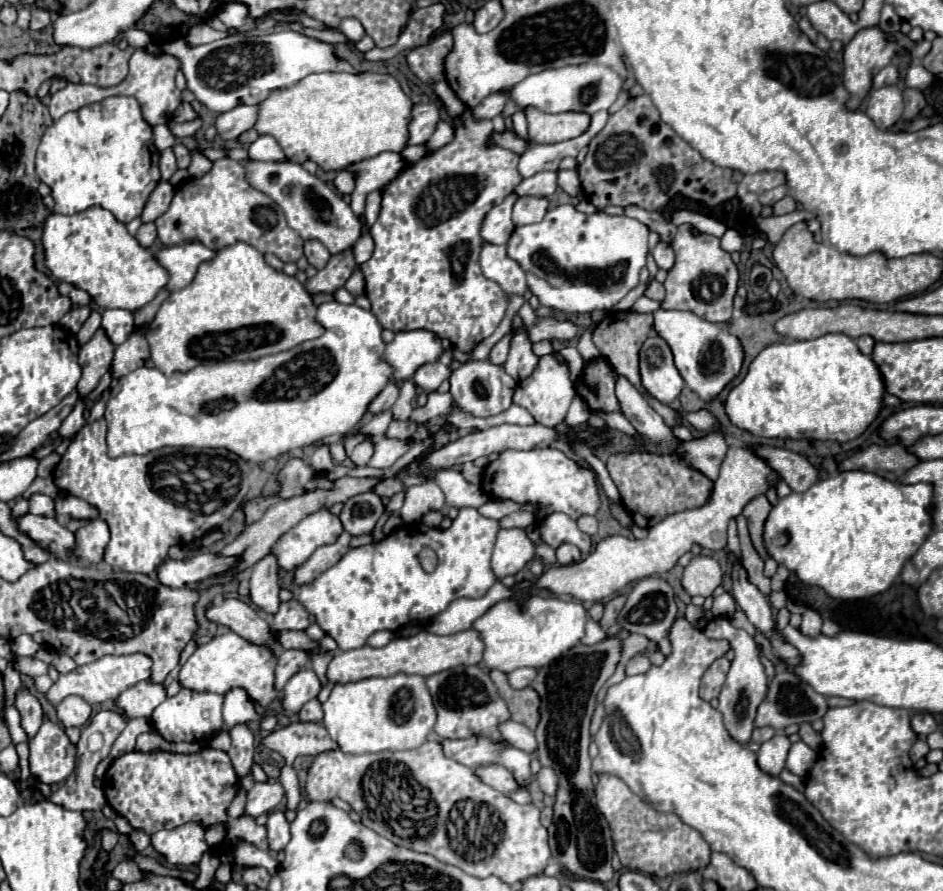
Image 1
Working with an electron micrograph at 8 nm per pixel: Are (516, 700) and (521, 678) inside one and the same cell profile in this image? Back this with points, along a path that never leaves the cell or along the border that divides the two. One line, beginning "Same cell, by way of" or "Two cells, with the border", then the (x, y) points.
Two cells, with the border (507, 674), (509, 685), (513, 689), (521, 690), (531, 686)

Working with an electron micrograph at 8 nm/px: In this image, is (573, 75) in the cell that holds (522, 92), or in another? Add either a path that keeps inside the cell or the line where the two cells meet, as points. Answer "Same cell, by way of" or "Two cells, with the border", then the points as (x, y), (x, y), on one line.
Same cell, by way of (561, 79)

